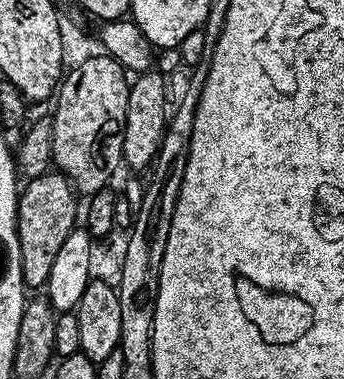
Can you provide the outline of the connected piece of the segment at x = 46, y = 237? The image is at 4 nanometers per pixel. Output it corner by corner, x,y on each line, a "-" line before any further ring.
46,173
35,177
34,179
28,180
20,188
17,196
17,236
19,237
19,257
21,258
21,272
23,273
23,281
25,282
26,288
33,289
33,287
44,288
48,284
49,278
51,277
51,265
55,262
55,257
59,254
59,249
63,246
63,241
67,241
69,234
74,231
75,224
73,223
79,219
79,211
77,215
77,202
79,202
78,196
75,194
75,188
64,175
60,173

